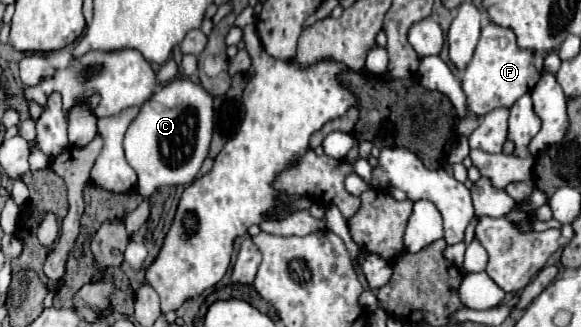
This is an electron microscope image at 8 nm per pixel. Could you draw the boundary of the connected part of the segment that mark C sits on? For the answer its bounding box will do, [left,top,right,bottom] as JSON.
[124,79,214,197]

